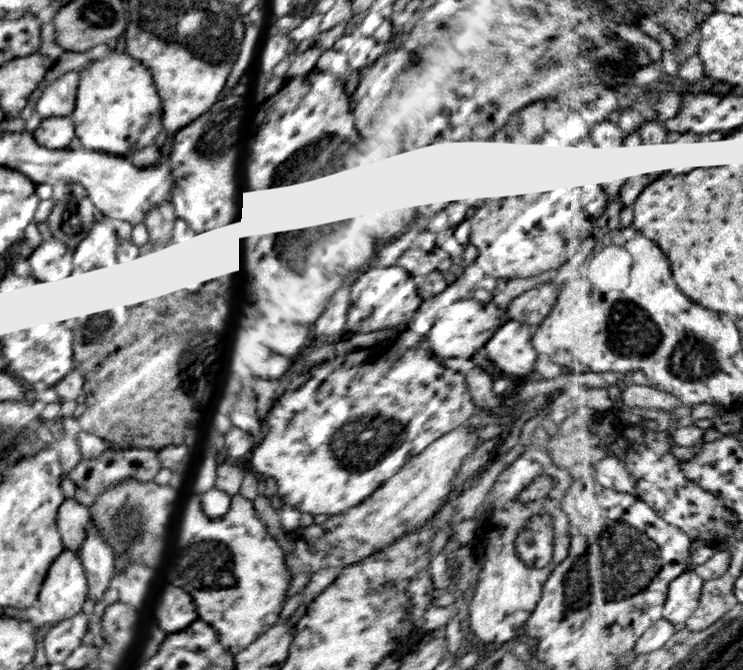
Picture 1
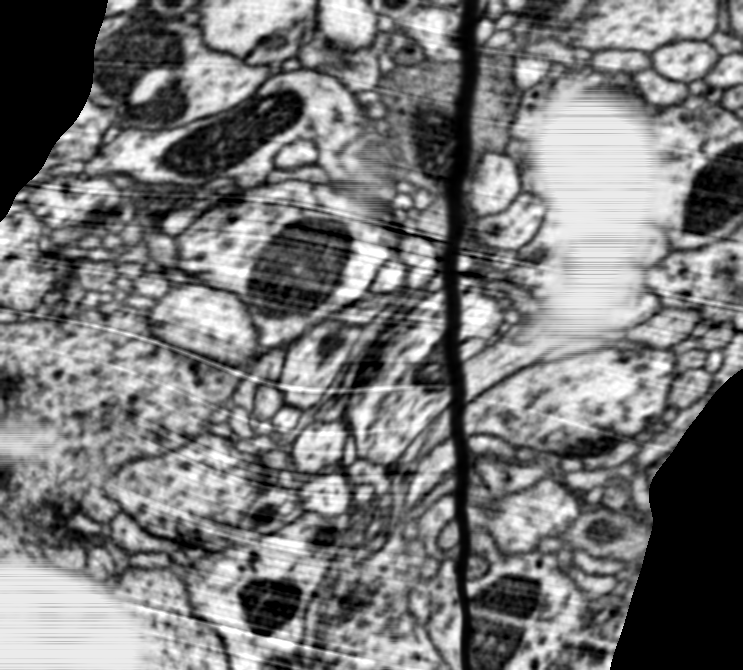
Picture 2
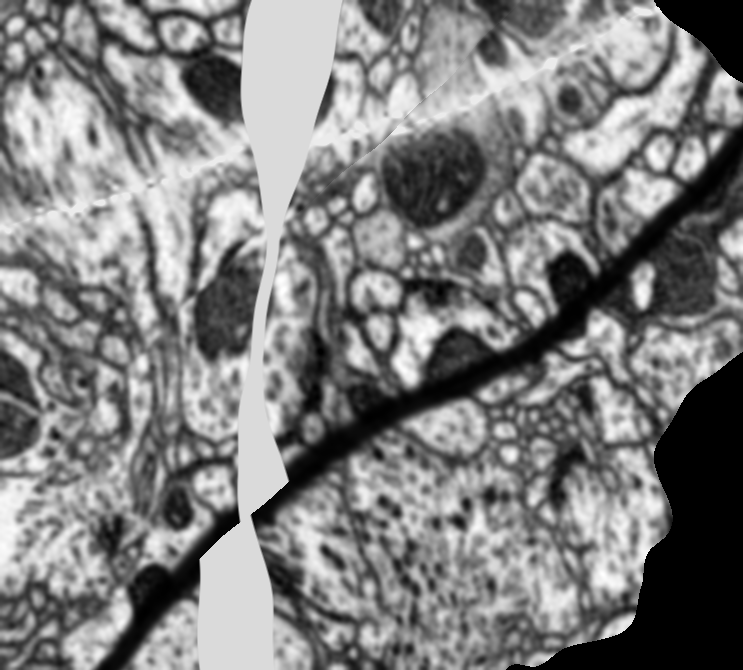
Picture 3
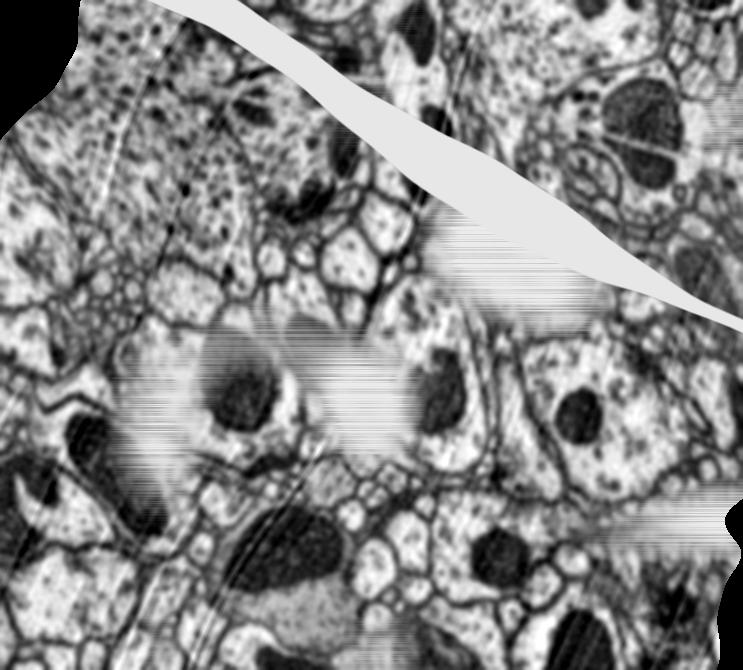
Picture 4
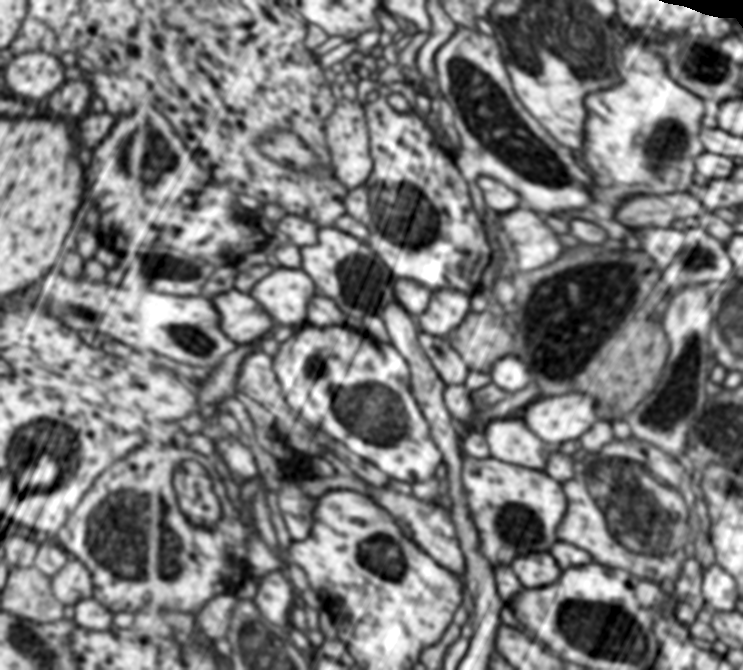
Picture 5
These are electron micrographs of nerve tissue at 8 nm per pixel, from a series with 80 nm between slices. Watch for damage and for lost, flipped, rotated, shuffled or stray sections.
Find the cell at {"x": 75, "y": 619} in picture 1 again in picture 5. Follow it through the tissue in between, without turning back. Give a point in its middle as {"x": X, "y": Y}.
{"x": 739, "y": 631}

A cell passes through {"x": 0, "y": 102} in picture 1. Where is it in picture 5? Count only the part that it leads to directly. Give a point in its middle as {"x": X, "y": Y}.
{"x": 741, "y": 117}

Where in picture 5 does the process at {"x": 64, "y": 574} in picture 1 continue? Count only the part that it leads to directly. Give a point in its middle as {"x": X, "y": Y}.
{"x": 721, "y": 590}

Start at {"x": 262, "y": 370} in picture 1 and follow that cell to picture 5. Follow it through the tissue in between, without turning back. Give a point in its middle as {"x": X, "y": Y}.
{"x": 447, "y": 310}

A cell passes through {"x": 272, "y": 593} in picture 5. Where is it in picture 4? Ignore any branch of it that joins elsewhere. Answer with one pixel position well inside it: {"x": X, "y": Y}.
{"x": 635, "y": 305}

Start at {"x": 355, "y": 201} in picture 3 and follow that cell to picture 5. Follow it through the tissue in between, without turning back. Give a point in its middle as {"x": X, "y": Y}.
{"x": 511, "y": 373}

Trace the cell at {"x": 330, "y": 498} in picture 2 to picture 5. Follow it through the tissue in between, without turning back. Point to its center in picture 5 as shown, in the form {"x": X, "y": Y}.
{"x": 246, "y": 321}

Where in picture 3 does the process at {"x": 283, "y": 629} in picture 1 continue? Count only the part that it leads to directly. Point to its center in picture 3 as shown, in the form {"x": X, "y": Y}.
{"x": 80, "y": 30}

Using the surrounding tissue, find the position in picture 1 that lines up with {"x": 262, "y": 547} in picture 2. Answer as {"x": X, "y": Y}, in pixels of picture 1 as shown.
{"x": 572, "y": 302}

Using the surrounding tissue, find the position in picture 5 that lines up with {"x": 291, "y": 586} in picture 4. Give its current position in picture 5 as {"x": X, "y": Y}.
{"x": 609, "y": 340}

